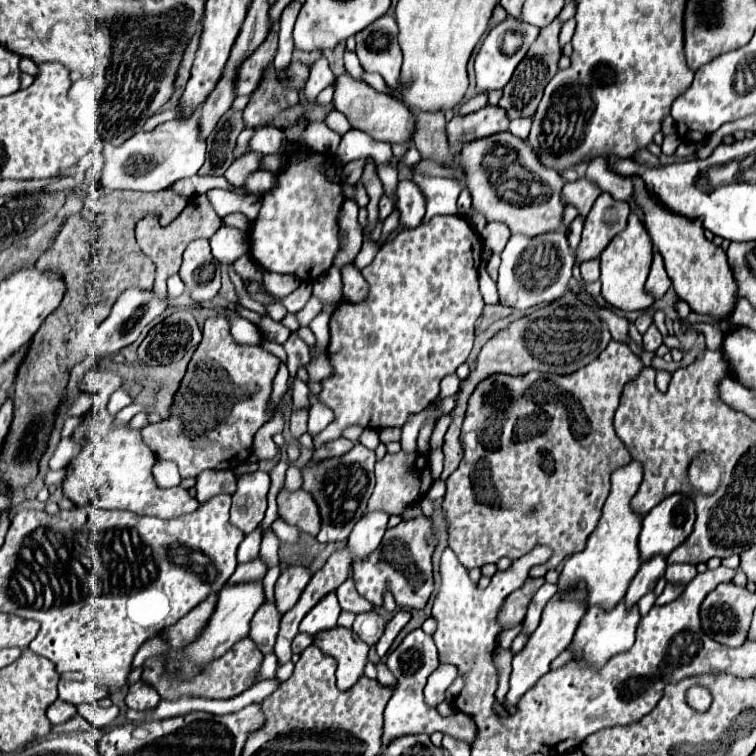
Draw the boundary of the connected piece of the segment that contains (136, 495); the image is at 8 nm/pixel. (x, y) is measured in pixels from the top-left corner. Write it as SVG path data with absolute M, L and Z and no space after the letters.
M98 368L90 370L82 382L82 390L90 392L94 397L91 409L85 414L82 424L74 430L74 436L84 442L82 452L72 460L72 472L62 482L64 494L76 506L96 506L106 510L130 510L134 514L156 516L156 518L176 518L182 514L190 514L200 508L198 500L188 494L188 490L176 488L160 488L152 478L152 464L156 454L144 446L138 430L130 430L128 426L112 428L114 416L106 412L106 402L122 384L122 378L114 372L102 372Z

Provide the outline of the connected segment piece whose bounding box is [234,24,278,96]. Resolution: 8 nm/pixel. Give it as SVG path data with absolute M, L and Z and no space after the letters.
M278 24L274 26L270 38L260 44L238 68L236 82L234 82L234 94L236 96L248 96L252 90L256 90L260 76L264 76L264 68L274 60L276 54L276 42L278 42Z

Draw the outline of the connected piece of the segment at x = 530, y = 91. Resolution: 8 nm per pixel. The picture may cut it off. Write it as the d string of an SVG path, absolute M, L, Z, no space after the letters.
M554 20L550 26L542 28L540 32L540 38L530 46L528 54L522 58L520 66L514 70L510 82L504 86L504 96L500 98L498 106L502 106L504 110L508 110L508 116L510 118L518 118L518 116L524 116L524 114L534 114L538 104L540 104L540 98L544 94L544 86L554 78L554 74L558 72L558 60L562 56L562 50L560 50L560 40L558 40L558 34L560 34L560 22Z

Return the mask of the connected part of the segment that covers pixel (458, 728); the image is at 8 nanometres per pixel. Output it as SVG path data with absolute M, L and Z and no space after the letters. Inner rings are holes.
M422 628L418 630L412 630L402 642L400 646L390 652L386 656L386 664L388 668L392 670L392 674L396 676L398 680L398 688L394 690L392 698L388 700L386 708L384 708L384 734L382 734L382 750L386 750L390 746L392 740L400 738L400 736L406 736L406 734L432 734L436 730L452 736L452 738L458 738L462 742L468 742L472 744L476 740L476 724L470 716L464 716L462 712L456 714L456 708L452 704L438 704L436 710L434 708L428 708L426 702L424 702L424 686L426 686L426 680L428 676L438 668L438 650L434 646L434 640L432 636L424 634ZM452 714L454 714L452 716ZM450 716L450 717L442 717Z

